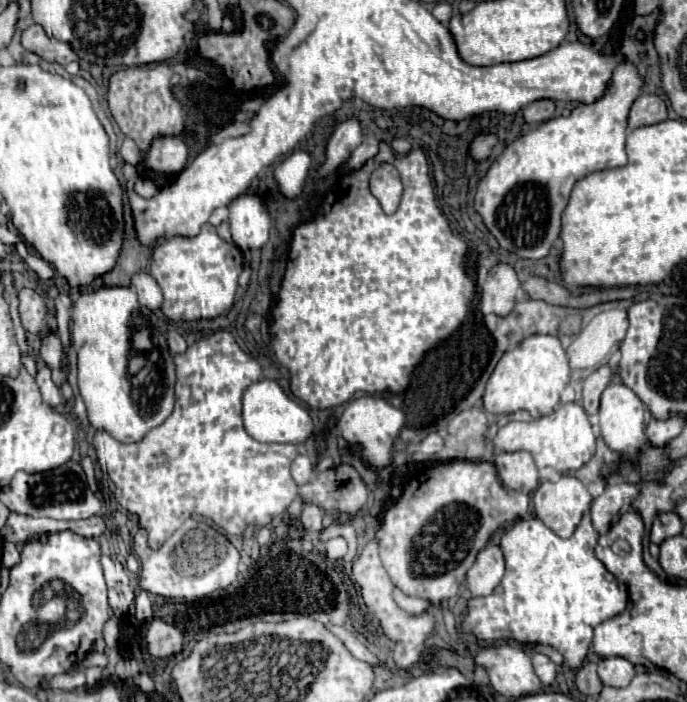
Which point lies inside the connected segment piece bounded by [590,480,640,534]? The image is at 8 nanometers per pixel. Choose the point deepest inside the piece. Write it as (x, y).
(616, 499)

